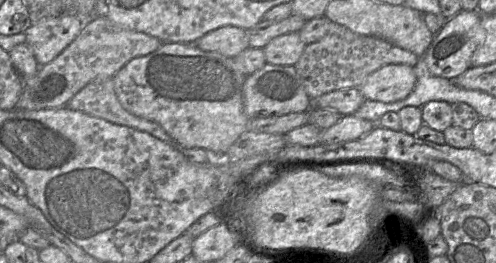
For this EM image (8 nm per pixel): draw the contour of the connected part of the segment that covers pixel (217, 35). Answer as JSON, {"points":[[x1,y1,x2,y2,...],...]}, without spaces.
{"points":[[223,26,198,39,195,44,204,51,236,57,249,47,247,31,236,26]]}

